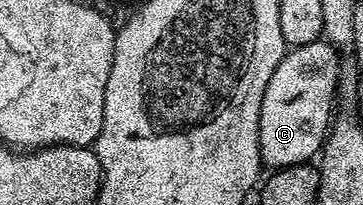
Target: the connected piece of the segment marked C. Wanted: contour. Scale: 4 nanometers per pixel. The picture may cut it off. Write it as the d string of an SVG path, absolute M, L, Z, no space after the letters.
M318 41L315 43L308 43L307 45L303 45L302 47L294 47L292 49L286 50L285 56L283 57L283 61L279 61L279 65L275 69L275 73L271 73L271 81L267 81L267 89L263 93L263 105L259 109L259 149L261 150L261 162L264 164L266 168L269 169L276 169L279 167L290 167L291 165L299 165L300 163L309 163L310 160L320 152L321 148L325 145L325 137L329 133L329 129L331 126L331 120L334 118L335 115L335 106L333 107L333 99L335 103L335 96L337 95L337 78L339 77L339 73L341 72L341 61L342 56L339 54L338 48L334 47L332 43L328 41Z

